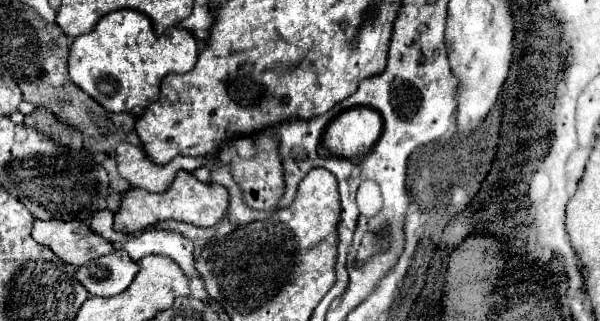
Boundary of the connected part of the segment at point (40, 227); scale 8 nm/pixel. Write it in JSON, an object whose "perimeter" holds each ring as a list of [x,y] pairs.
{"perimeter":[[[34,220],[32,236],[36,242],[48,246],[60,260],[72,266],[82,266],[114,250],[108,240],[80,220]]]}

